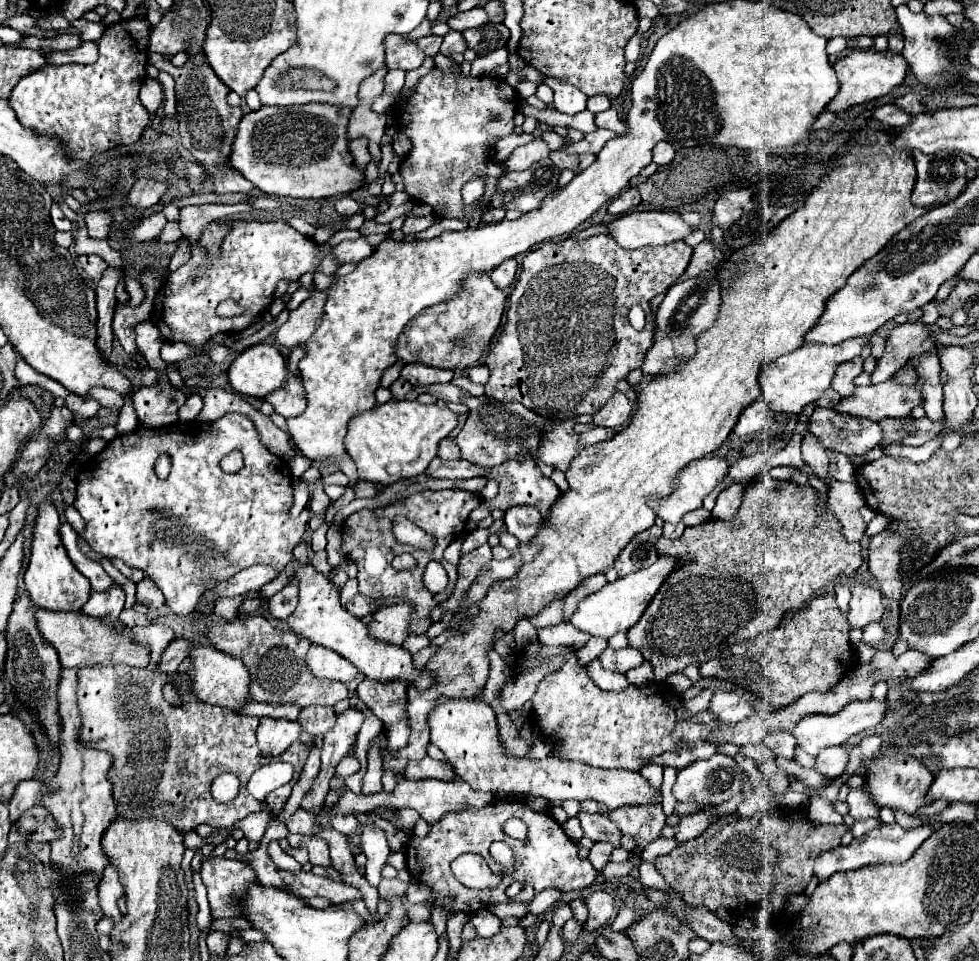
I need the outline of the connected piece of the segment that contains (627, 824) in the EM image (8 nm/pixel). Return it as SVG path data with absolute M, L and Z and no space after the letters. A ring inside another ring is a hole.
M654 801L644 805L624 805L620 809L610 811L608 817L622 829L622 833L632 835L642 847L660 837L660 831L666 825L662 805Z

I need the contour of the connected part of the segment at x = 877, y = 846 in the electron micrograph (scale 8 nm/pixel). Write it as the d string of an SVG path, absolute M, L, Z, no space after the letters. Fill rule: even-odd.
M898 823L894 825L878 825L876 829L868 831L866 835L862 835L860 839L854 839L850 845L840 845L832 851L820 853L814 861L814 873L816 877L820 877L820 881L826 881L828 877L832 877L838 871L854 871L854 869L862 869L866 865L900 865L904 861L908 861L914 851L934 833L934 829L930 825L924 827L914 827L914 829L904 829Z

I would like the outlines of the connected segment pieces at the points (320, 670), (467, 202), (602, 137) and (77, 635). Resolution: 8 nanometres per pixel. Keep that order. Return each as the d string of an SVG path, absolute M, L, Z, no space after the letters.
M310 645L306 653L306 665L314 677L342 681L342 683L348 683L358 673L358 669L350 661L346 661L342 655L320 645Z
M472 179L472 181L468 181L468 183L462 187L464 207L470 207L470 205L484 193L484 185L486 185L484 179Z
M596 129L596 131L592 131L592 133L586 133L581 141L571 143L566 151L570 154L580 155L592 153L597 155L598 151L600 151L610 139L614 139L614 137L616 137L614 131L608 131L608 129Z
M36 607L38 629L44 641L52 643L60 655L62 667L102 667L102 665L130 665L130 667L148 667L150 663L150 645L134 641L128 633L116 631L114 627L98 621L90 615L78 613L64 613L64 611L46 611Z

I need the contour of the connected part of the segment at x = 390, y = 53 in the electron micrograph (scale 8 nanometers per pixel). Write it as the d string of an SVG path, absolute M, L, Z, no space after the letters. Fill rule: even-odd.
M388 35L386 37L386 67L388 69L418 69L424 61L424 51L418 49L416 43L410 43L404 35Z

